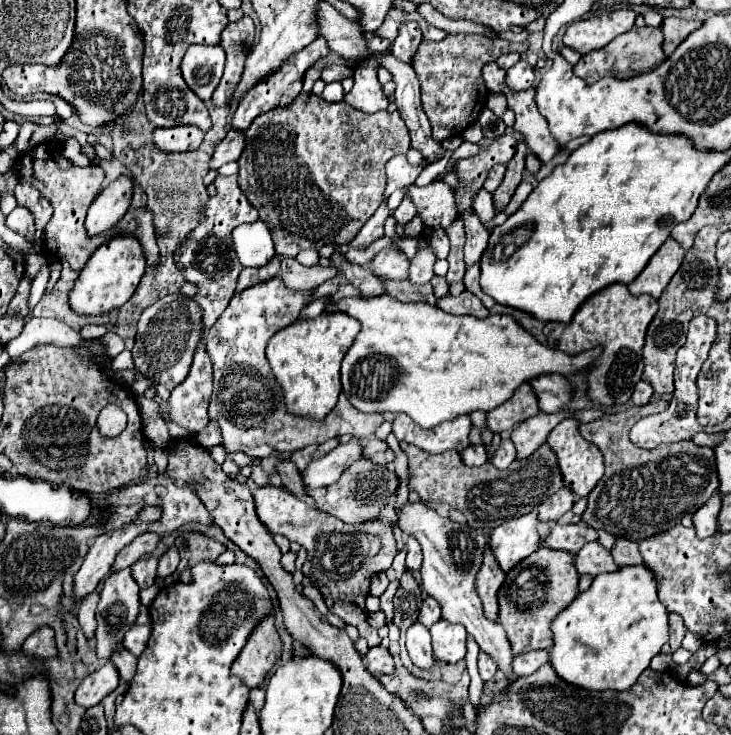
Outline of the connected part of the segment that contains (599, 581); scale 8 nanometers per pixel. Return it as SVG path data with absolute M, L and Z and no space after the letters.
M625 565L613 573L597 575L591 587L579 593L551 625L555 673L585 689L629 689L669 639L669 611L659 601L657 587L657 575L645 565Z

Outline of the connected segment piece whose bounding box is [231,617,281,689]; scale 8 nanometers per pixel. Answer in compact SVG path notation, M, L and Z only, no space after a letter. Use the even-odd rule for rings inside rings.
M267 617L251 633L247 645L235 659L231 671L249 689L255 689L265 681L267 673L273 669L279 657L281 657L281 639L275 629L273 617Z

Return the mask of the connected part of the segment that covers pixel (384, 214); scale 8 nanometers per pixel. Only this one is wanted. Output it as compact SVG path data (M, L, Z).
M383 201L383 205L373 213L373 217L363 225L363 229L359 231L359 235L351 241L353 247L361 247L361 245L369 245L373 243L375 239L379 239L383 235L383 223L385 219L389 217L389 209L387 209L387 203Z

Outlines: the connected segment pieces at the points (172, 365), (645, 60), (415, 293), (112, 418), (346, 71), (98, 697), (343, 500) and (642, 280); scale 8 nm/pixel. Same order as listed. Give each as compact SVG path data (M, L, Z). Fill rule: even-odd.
M173 293L161 297L143 311L137 325L133 361L141 373L155 379L159 385L165 385L169 391L183 383L191 369L191 363L187 363L187 295Z
M633 27L631 31L619 35L619 39L613 39L607 47L601 47L599 51L591 51L591 53L583 55L581 61L573 67L573 71L577 77L585 79L587 83L595 83L601 77L627 79L627 77L633 77L637 73L651 71L665 61L661 43L663 43L661 29L657 29L657 27Z
M387 281L385 291L387 291L387 295L395 297L397 301L425 301L429 305L437 303L431 283L413 285L409 281Z
M107 405L101 409L99 417L97 417L97 429L99 433L107 437L107 431L105 429L112 429L109 433L111 437L119 432L114 432L113 429L125 429L125 423L127 423L127 415L117 407L117 405Z
M325 65L323 71L321 71L321 79L325 83L331 83L331 81L343 81L347 77L353 77L353 69L349 65Z
M107 661L97 671L93 671L89 677L81 681L81 685L75 691L75 703L81 707L91 707L101 703L109 693L113 693L119 685L119 671L117 667Z
M371 461L353 463L345 469L345 473L341 475L341 479L337 483L333 483L331 487L311 489L309 495L315 499L319 511L325 511L349 525L359 525L359 523L375 521L381 517L381 511L385 509L385 505L389 505L393 501L393 497L397 497L399 483L401 481L399 481L397 473L387 469L385 465L377 465Z
M669 237L659 247L659 251L649 259L647 267L639 273L639 277L633 283L629 283L629 291L633 295L647 293L659 297L667 287L667 283L671 281L671 277L681 267L683 257L685 257L685 249L675 239Z

